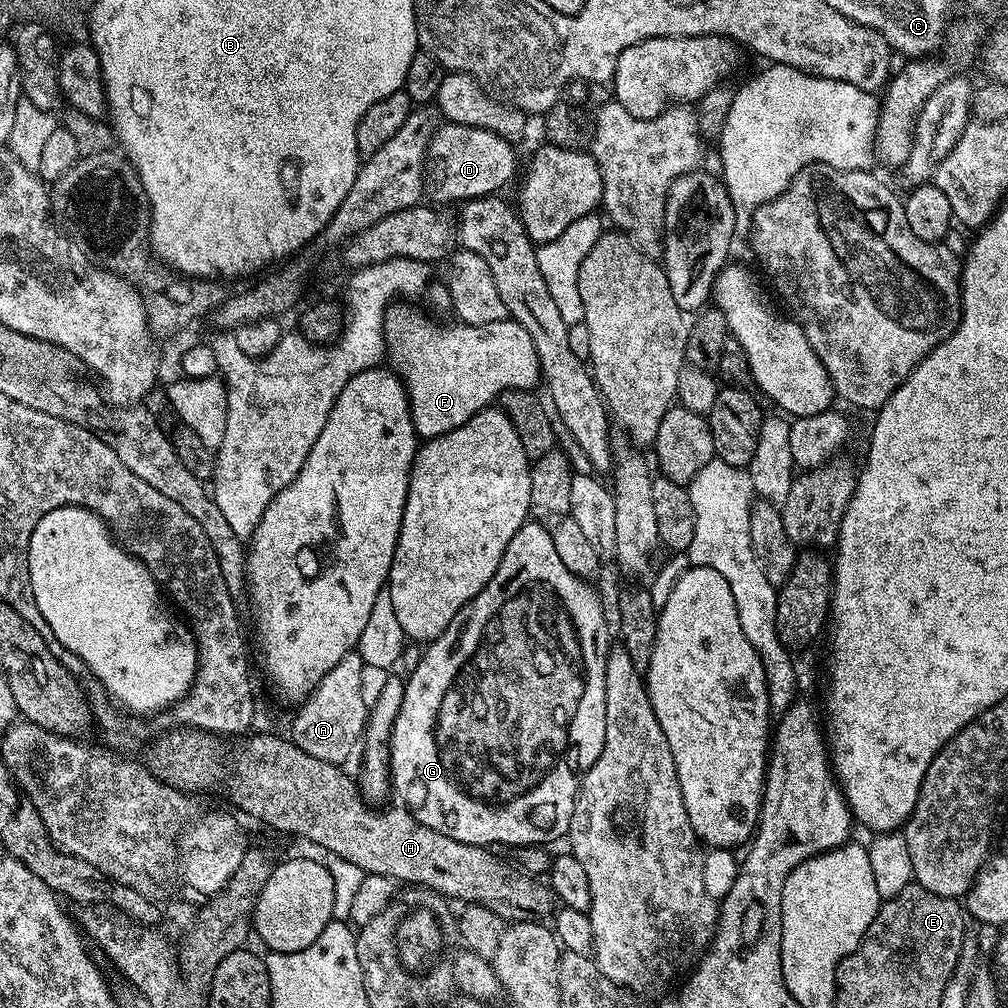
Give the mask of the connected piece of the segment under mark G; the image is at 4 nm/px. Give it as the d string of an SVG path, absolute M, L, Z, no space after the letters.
M526 522L520 527L518 534L510 538L510 546L506 546L498 562L498 570L494 570L494 578L490 578L488 585L469 604L462 606L458 614L454 614L450 626L446 626L437 640L425 647L428 649L421 654L416 669L406 676L402 708L398 710L388 743L392 787L395 795L400 795L399 803L418 818L422 826L430 826L430 830L438 830L438 834L446 834L446 838L458 838L458 842L481 846L548 846L559 836L560 839L567 837L580 778L590 770L590 766L594 766L594 762L598 762L598 754L602 754L602 746L606 742L606 658L610 641L604 604L589 581L566 570L562 558L558 558L554 550L551 531L540 524L543 523Z

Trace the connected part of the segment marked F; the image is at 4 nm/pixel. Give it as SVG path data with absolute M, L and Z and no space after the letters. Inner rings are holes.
M396 302L384 313L384 347L386 360L391 371L399 376L408 391L408 405L417 437L432 440L446 434L462 422L474 418L481 410L489 407L508 388L535 389L541 383L540 363L530 342L530 334L517 320L490 322L482 326L473 324L435 324L424 312L411 308L411 303Z

